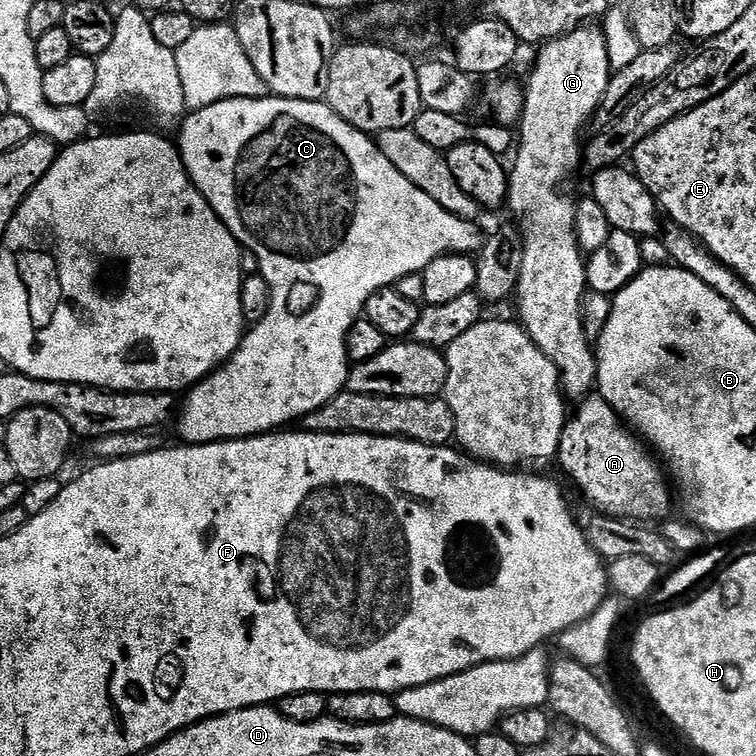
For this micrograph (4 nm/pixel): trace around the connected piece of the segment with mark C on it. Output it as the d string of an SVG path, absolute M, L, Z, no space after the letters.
M271 94L254 98L234 98L233 100L219 100L205 108L197 108L189 111L183 117L180 128L180 140L178 147L180 157L184 163L188 177L192 185L200 191L210 202L210 206L218 214L218 218L232 231L232 236L245 248L254 251L260 263L259 275L266 278L266 282L272 287L272 302L266 318L262 322L251 325L245 331L244 341L227 364L211 372L206 379L192 385L188 396L188 409L181 411L180 436L185 445L190 444L214 444L218 440L243 440L250 436L262 436L269 432L283 429L291 420L303 421L311 412L317 412L326 402L330 402L339 392L345 391L350 361L348 358L348 332L354 326L354 322L361 319L364 307L374 294L383 288L396 285L406 274L415 272L423 273L434 258L449 254L476 254L484 247L485 233L480 233L480 224L471 220L463 220L438 206L430 194L422 194L406 174L402 174L382 154L382 150L376 146L376 141L369 133L360 132L350 122L346 122L328 105L327 102L318 100L291 100Z

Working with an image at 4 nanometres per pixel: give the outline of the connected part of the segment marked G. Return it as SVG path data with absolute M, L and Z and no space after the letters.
M581 26L575 32L568 32L565 36L559 36L557 40L549 40L547 44L539 49L540 52L536 56L536 65L532 68L532 77L529 78L528 84L524 88L524 109L521 112L518 123L518 143L514 148L514 157L516 156L516 165L511 165L510 175L508 177L508 198L507 207L512 207L514 215L520 219L519 227L522 229L522 247L524 250L524 261L522 262L522 270L520 271L520 281L515 290L515 295L520 296L520 317L519 323L534 343L542 350L542 354L546 354L546 358L550 358L554 362L554 366L560 372L560 382L562 391L569 401L579 402L593 391L596 382L596 354L594 351L593 341L586 338L586 330L582 326L582 306L584 305L584 293L588 288L588 269L586 267L585 253L581 252L578 246L578 238L576 237L576 200L573 197L560 196L560 187L571 178L582 164L582 140L580 144L580 135L584 132L584 127L589 123L593 123L600 104L604 101L604 95L608 89L608 82L612 67L610 66L610 58L606 54L606 38L603 31L596 26Z

